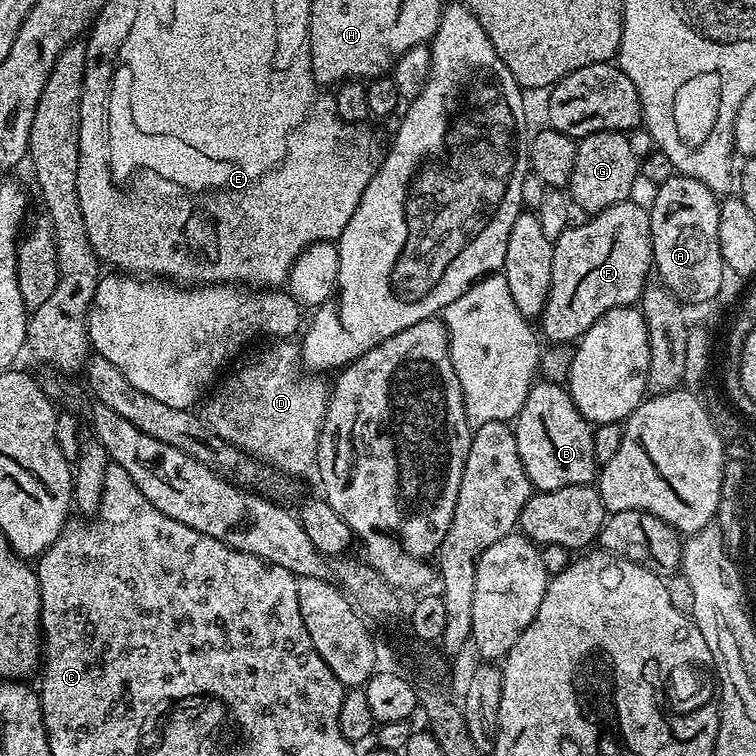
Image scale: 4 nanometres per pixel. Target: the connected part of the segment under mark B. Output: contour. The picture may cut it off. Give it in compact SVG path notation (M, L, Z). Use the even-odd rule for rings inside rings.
M533 383L522 410L516 415L514 431L518 446L518 458L522 458L522 466L535 491L562 490L562 486L592 484L597 479L598 465L594 458L593 425L589 424L588 419L576 409L572 396L564 384Z

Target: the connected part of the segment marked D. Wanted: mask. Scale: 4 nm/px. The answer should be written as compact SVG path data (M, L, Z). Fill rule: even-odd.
M276 338L265 344L268 345L258 349L241 368L233 367L227 373L229 376L225 375L215 385L214 391L203 401L204 409L199 409L198 415L210 431L218 434L218 438L240 448L261 464L292 478L304 476L313 471L317 461L320 428L328 409L330 384L323 380L323 375L303 376L300 373L299 343L288 338Z

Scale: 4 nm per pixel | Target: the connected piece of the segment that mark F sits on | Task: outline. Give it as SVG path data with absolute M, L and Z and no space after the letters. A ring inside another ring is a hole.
M629 198L597 211L587 217L585 224L573 223L554 241L550 290L538 317L538 328L545 341L579 341L602 314L635 305L644 295L648 272L650 276L654 268L652 235L648 208L634 201Z

